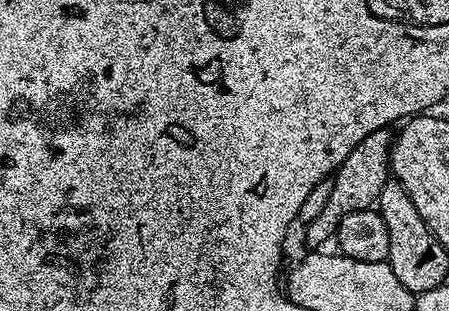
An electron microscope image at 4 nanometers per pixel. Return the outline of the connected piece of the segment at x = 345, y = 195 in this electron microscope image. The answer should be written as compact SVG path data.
M390 130L374 131L364 137L353 148L353 153L341 161L341 165L331 179L331 188L327 190L327 200L318 208L319 212L311 219L307 227L308 248L322 248L326 239L334 240L339 230L339 222L349 213L370 211L378 204L381 189L389 182L391 175L391 144L393 135Z

